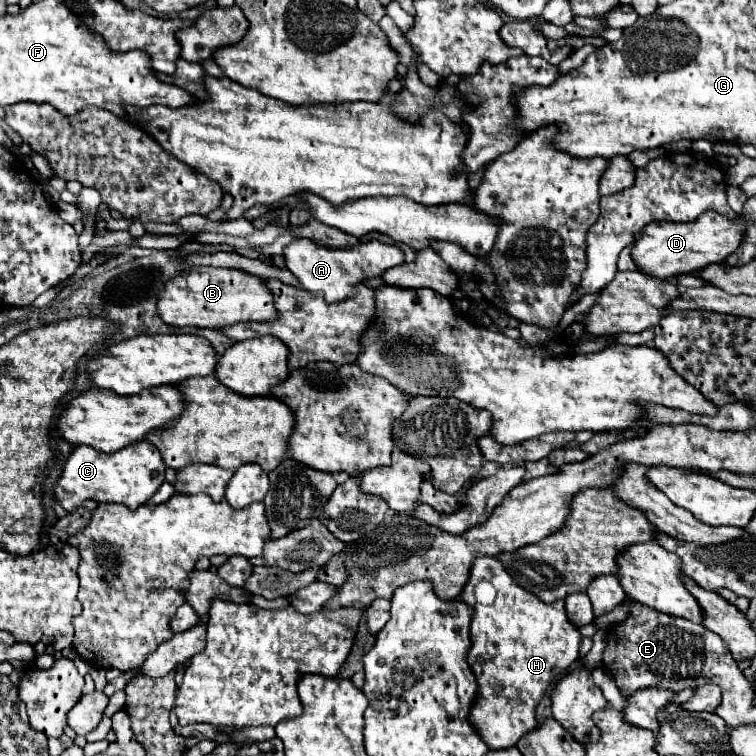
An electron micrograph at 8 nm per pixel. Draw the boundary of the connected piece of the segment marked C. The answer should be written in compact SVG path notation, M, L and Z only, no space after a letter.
M147 439L137 441L137 445L129 445L117 453L101 453L91 445L75 447L71 457L63 467L63 475L55 485L55 495L59 503L69 511L75 513L87 499L115 501L135 509L141 503L147 503L149 497L159 489L165 481L165 461L157 447L153 447Z

